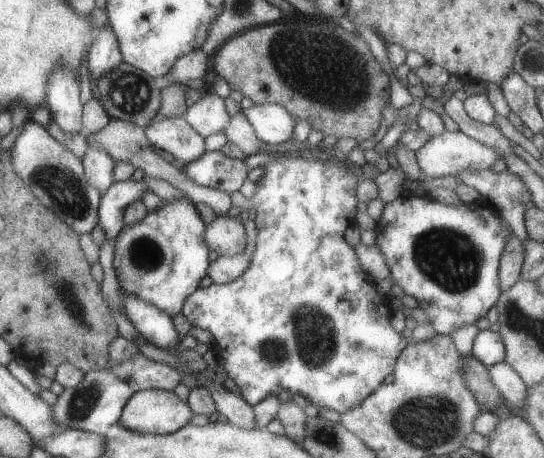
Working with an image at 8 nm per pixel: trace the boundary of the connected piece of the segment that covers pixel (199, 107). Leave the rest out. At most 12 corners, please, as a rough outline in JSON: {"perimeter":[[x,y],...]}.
{"perimeter":[[204,93],[184,118],[204,139],[231,122],[224,99]]}

